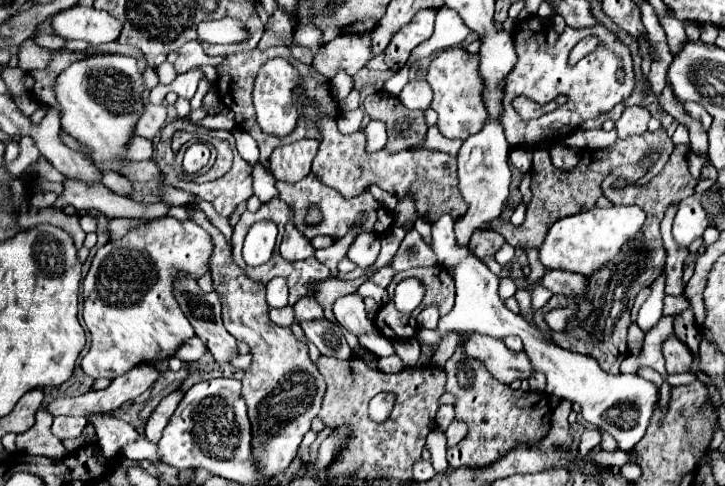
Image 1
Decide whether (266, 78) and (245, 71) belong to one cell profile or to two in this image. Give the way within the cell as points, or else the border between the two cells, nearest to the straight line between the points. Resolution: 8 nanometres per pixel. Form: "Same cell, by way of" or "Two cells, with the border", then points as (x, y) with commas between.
Two cells, with the border (277, 137), (267, 135), (261, 131), (257, 123), (255, 108), (253, 107), (252, 92), (259, 69), (267, 61), (275, 57), (281, 57)

